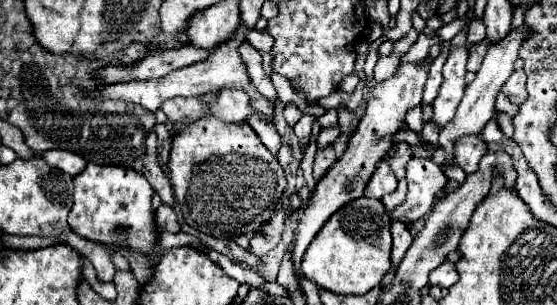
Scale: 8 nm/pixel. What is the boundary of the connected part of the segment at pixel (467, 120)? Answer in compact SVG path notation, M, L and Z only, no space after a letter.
M523 25L521 29L509 33L503 41L499 41L499 43L495 43L495 45L489 47L489 51L487 51L487 55L485 55L485 61L483 61L481 69L477 71L475 81L465 87L465 97L461 99L455 117L453 117L451 123L447 123L447 127L443 127L443 131L439 133L439 147L441 147L441 149L445 151L445 155L447 155L447 159L443 161L443 165L453 163L453 151L455 151L457 139L461 139L463 135L479 135L479 133L483 131L483 127L487 125L487 121L493 119L497 93L501 91L503 83L511 77L513 63L517 61L519 47L521 47L523 39L527 39L527 37L529 37L529 31L527 31L527 27Z

